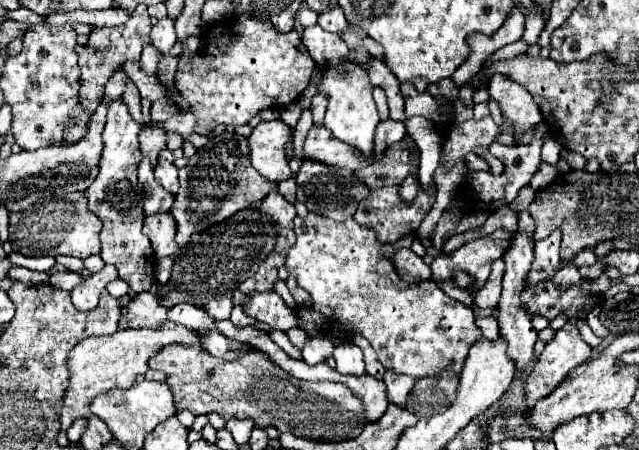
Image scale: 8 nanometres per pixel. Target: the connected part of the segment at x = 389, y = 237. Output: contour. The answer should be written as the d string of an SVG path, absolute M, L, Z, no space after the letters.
M396 185L394 187L380 187L380 189L372 191L372 195L366 201L362 201L362 207L358 207L358 211L354 215L354 221L360 223L360 225L364 225L364 227L370 227L376 233L376 237L378 237L380 243L394 243L394 241L398 241L404 235L416 233L416 229L420 227L424 215L434 205L434 199L436 199L434 193L426 193L426 191L420 189L418 195L414 197L414 201L406 203L400 197Z

